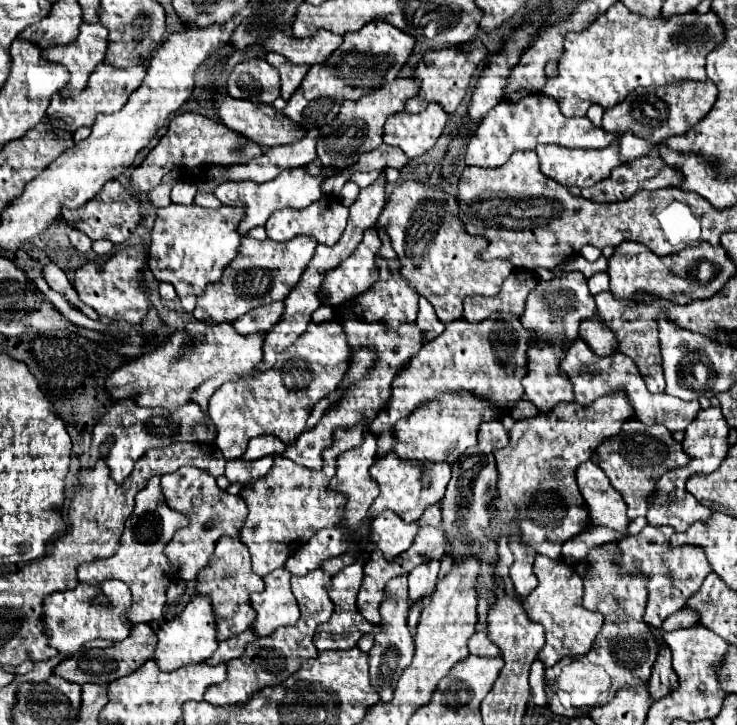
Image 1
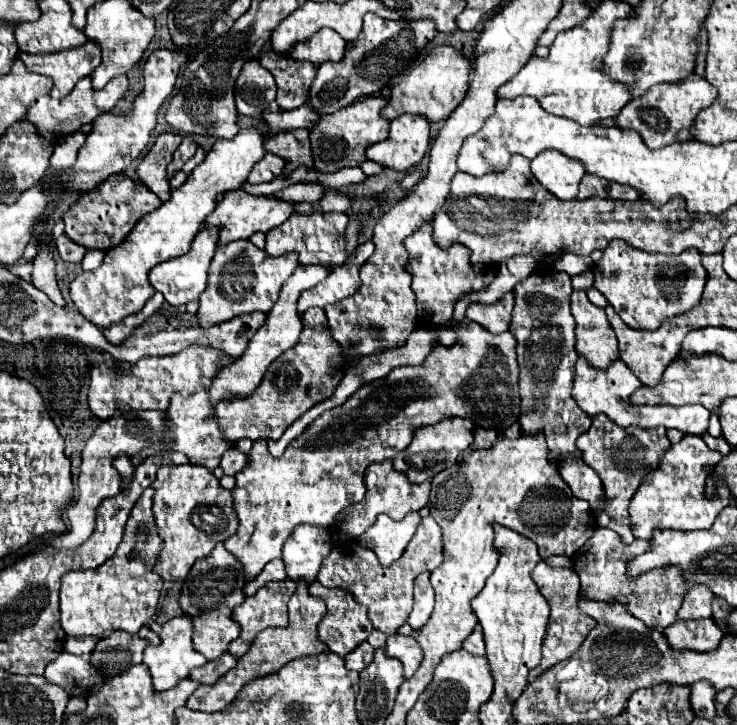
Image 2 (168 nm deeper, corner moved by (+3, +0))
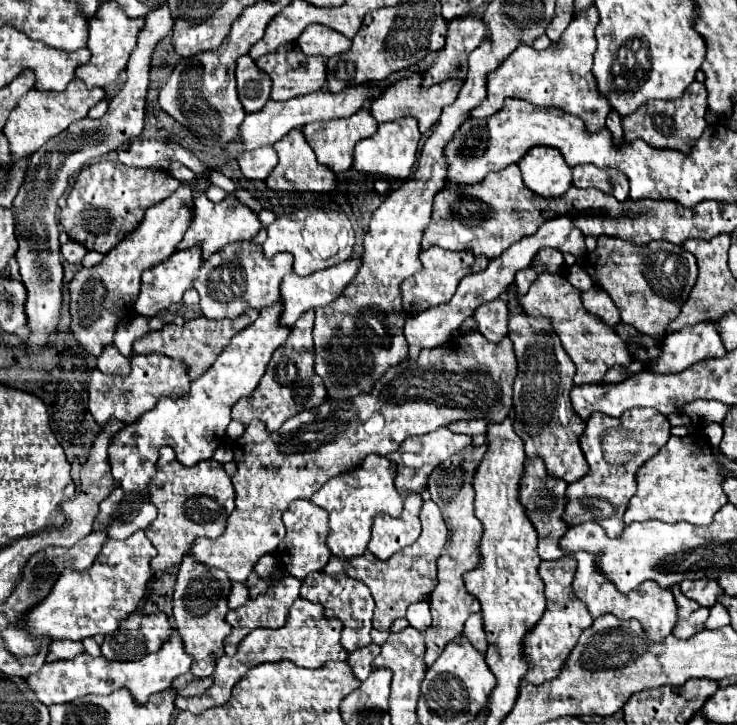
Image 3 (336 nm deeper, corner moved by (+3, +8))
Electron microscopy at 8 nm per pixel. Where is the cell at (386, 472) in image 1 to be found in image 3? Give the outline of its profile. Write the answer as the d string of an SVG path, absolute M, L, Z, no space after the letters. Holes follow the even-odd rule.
M369 455L359 467L337 475L311 497L311 503L325 509L329 515L327 547L331 549L331 555L339 559L351 559L363 555L369 543L371 523L375 513L389 513L393 517L401 515L405 495L397 493L393 479L395 475L391 471L389 459L379 455Z

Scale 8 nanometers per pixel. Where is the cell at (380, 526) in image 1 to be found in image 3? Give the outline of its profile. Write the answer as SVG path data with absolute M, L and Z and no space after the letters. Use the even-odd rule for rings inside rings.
M411 495L407 497L403 513L397 519L389 515L375 515L369 551L377 559L385 561L399 549L417 541L417 537L421 535L421 523L419 523L421 505L423 505L421 495Z

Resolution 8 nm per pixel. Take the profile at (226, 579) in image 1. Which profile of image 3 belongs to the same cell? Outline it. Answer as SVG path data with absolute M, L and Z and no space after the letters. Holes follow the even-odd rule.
M189 555L183 557L173 593L173 617L175 617L175 627L183 639L183 647L187 655L193 657L191 675L195 675L195 679L211 677L215 669L215 661L223 655L223 639L231 633L231 625L225 621L225 615L229 611L227 609L229 591L231 591L231 581L225 571L215 567L205 567L195 559L191 559Z

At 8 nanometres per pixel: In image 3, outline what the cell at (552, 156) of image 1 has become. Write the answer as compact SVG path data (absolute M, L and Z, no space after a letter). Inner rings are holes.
M531 147L517 165L525 187L541 197L563 195L571 187L571 167L553 147Z

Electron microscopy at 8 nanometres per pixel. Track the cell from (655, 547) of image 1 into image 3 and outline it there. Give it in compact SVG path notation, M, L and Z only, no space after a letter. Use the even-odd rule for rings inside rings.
M579 551L579 553L575 553L575 559L579 565L577 565L577 573L573 579L573 593L577 599L581 599L587 605L593 619L597 619L599 615L605 615L605 613L611 613L623 621L637 619L643 625L643 631L647 633L647 637L651 641L663 641L673 631L673 627L677 623L677 605L675 605L671 589L661 589L655 581L645 581L629 593L619 593L605 579L605 575L601 575L595 569L595 557L593 555Z

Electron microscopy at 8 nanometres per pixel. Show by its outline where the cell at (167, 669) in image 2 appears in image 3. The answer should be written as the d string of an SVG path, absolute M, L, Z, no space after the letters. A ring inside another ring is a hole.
M175 631L173 637L157 653L149 653L141 661L109 661L105 657L91 657L89 653L81 653L71 661L45 663L35 675L25 677L25 681L31 687L31 691L35 691L37 699L47 707L53 703L69 703L77 697L85 697L91 693L109 695L121 687L129 689L135 703L143 705L147 703L149 695L169 689L177 677L189 673L189 667L191 667L191 657L185 653L183 641Z

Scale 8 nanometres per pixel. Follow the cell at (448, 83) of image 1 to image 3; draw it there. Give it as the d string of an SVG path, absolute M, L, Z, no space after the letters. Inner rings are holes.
M409 73L407 77L399 79L397 83L393 83L383 97L375 99L371 103L371 115L375 117L377 123L385 123L385 121L395 121L395 119L401 119L401 117L415 117L417 123L419 123L419 131L421 133L427 133L437 121L439 121L439 115L443 111L443 107L451 105L453 99L457 97L459 89L461 89L461 83L459 79L447 79L439 85L433 85L433 87L421 87L421 75L419 73Z

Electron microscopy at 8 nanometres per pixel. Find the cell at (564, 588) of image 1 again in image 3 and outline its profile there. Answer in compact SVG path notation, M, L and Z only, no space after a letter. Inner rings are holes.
M565 555L555 561L541 561L541 565L539 565L539 575L545 583L543 593L547 599L547 607L545 607L545 613L539 619L539 623L523 639L523 653L527 659L527 667L529 667L527 675L523 677L525 683L541 685L545 681L555 679L555 675L559 675L559 669L565 667L565 661L567 661L569 653L573 651L579 635L593 623L587 607L583 607L583 601L575 599L573 589L571 589L575 567L577 567L577 563L575 563L573 555Z

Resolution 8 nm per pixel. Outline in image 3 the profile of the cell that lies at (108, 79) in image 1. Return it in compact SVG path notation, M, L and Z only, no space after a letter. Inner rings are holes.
M71 81L67 85L65 91L61 93L53 93L53 91L35 91L31 89L29 93L25 93L17 107L11 111L5 127L3 127L3 135L9 141L11 147L11 157L13 163L19 161L27 161L41 145L45 145L51 137L59 135L61 131L65 131L73 121L87 117L87 111L105 97L103 89L87 89L81 81Z

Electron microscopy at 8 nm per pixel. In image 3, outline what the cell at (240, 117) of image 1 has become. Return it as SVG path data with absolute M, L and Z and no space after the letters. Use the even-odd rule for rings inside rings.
M301 129L291 131L289 135L285 135L285 139L281 139L279 143L273 145L277 155L279 155L279 163L277 167L271 171L271 175L265 179L267 187L273 191L299 191L299 193L317 193L317 195L329 195L337 189L339 177L337 173L333 173L329 167L323 167L317 159L315 153L311 151L311 147L307 147L307 141L301 133Z

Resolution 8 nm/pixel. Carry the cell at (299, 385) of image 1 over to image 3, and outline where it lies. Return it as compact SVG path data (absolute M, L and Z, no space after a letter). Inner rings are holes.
M307 311L293 325L291 335L287 337L285 345L281 345L273 353L273 359L269 361L267 371L261 383L257 385L257 389L251 393L251 397L243 397L233 405L231 415L235 421L247 425L249 421L259 419L267 425L269 431L277 431L281 423L285 423L289 417L305 409L315 409L327 399L321 377L313 373L313 339L311 339L313 319L315 319L315 311Z

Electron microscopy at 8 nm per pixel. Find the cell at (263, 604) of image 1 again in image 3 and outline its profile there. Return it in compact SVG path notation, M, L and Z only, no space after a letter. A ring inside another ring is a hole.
M285 577L279 583L273 583L265 595L249 599L243 607L227 613L227 623L233 631L225 639L225 653L231 657L237 651L237 645L245 635L257 627L279 629L283 627L291 603L299 597L301 581Z

